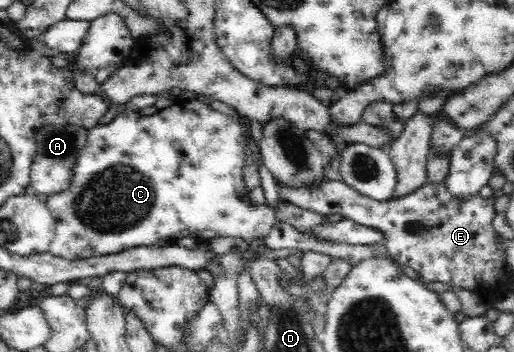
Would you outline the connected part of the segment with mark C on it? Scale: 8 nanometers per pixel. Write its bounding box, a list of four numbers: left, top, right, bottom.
[45,99,276,260]

